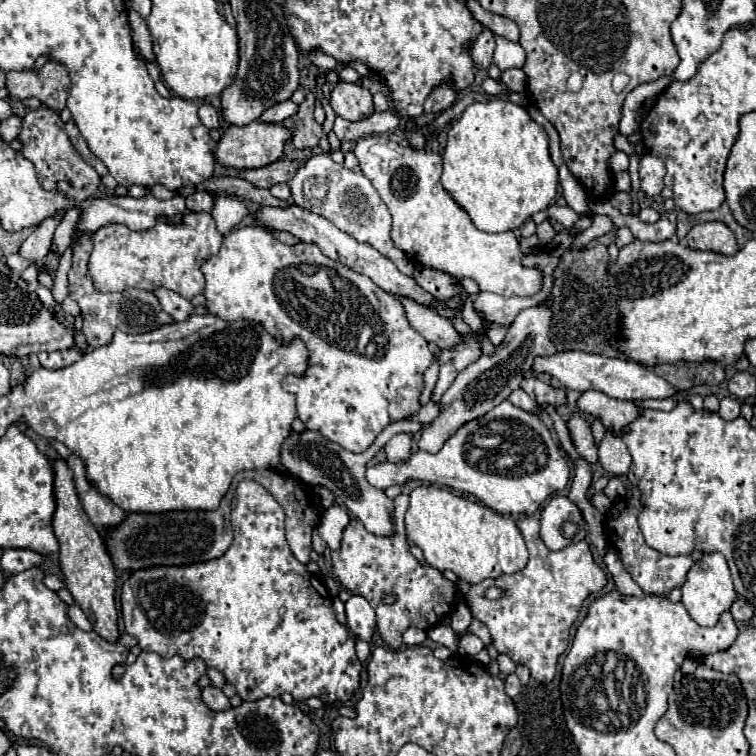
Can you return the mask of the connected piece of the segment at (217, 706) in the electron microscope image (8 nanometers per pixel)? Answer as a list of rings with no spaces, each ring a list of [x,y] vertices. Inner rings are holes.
[[[213,685],[205,687],[205,689],[201,691],[201,697],[203,697],[203,703],[205,703],[209,709],[213,709],[213,711],[225,711],[225,709],[231,707],[231,705],[229,705],[229,699],[223,695],[223,691],[217,689],[217,687],[213,687]]]

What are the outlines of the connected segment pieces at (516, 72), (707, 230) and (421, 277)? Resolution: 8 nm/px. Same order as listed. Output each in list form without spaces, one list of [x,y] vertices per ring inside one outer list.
[[[519,67],[513,69],[505,69],[501,73],[501,81],[515,93],[523,93],[525,91],[525,73]]]
[[[707,221],[695,225],[687,233],[687,241],[691,249],[701,249],[701,251],[715,251],[721,255],[735,255],[739,251],[739,245],[735,241],[735,233],[719,221]]]
[[[429,267],[415,269],[415,281],[437,299],[451,299],[461,289],[457,279],[445,275],[443,271],[433,271]]]

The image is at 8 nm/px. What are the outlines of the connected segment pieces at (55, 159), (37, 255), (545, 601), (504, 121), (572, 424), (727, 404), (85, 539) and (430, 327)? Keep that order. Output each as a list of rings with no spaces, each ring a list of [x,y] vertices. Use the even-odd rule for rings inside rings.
[[[39,107],[35,111],[29,111],[21,121],[21,133],[17,139],[23,143],[21,149],[23,157],[35,165],[39,183],[45,189],[57,189],[71,199],[87,199],[97,193],[97,187],[101,183],[99,175],[91,165],[87,165],[81,159],[81,155],[71,145],[65,133],[65,123],[61,121],[57,111],[49,107]]]
[[[43,221],[41,225],[37,225],[35,231],[21,245],[19,255],[31,259],[33,263],[41,263],[45,259],[45,255],[49,253],[49,249],[51,249],[51,239],[53,239],[55,227],[57,225],[49,225],[49,221]]]
[[[523,517],[517,521],[517,527],[529,549],[529,563],[525,571],[471,585],[469,609],[475,619],[487,625],[491,641],[499,653],[509,655],[517,665],[527,665],[533,679],[549,683],[555,677],[559,655],[569,645],[569,631],[579,617],[583,601],[607,585],[607,575],[593,561],[587,541],[569,545],[563,551],[549,551],[539,537],[537,519]],[[489,587],[499,587],[503,597],[497,601],[487,599],[485,591]]]
[[[509,99],[469,105],[447,133],[443,155],[443,187],[485,233],[521,227],[533,213],[555,201],[559,175],[549,157],[547,133],[529,113]]]
[[[573,415],[569,419],[569,431],[571,431],[571,439],[577,451],[583,453],[583,457],[589,463],[597,463],[597,447],[593,443],[593,435],[589,429],[589,423],[581,417],[581,415]]]
[[[723,397],[721,399],[721,409],[719,409],[719,417],[723,421],[733,421],[741,415],[741,403],[737,399],[731,397]]]
[[[55,461],[55,499],[57,509],[53,515],[53,531],[61,545],[61,571],[63,571],[63,583],[73,595],[75,603],[83,609],[83,613],[93,623],[93,629],[97,635],[101,635],[105,641],[115,643],[119,641],[119,627],[117,627],[117,607],[115,607],[115,567],[107,555],[103,537],[95,529],[95,525],[89,521],[87,513],[81,507],[81,501],[77,497],[77,491],[73,487],[73,473],[69,471],[65,461]]]
[[[397,295],[397,299],[405,309],[405,317],[407,317],[409,325],[417,333],[421,333],[427,341],[433,341],[439,349],[451,347],[451,345],[455,345],[459,341],[461,335],[453,329],[449,319],[437,315],[435,311],[431,311],[425,305],[413,303],[413,299],[409,299],[405,295]]]

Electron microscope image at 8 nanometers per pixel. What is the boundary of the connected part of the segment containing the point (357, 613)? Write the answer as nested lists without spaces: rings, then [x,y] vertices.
[[[353,595],[345,603],[345,611],[347,611],[347,627],[351,629],[351,633],[361,641],[371,643],[377,627],[375,627],[375,611],[367,603],[367,599]]]

